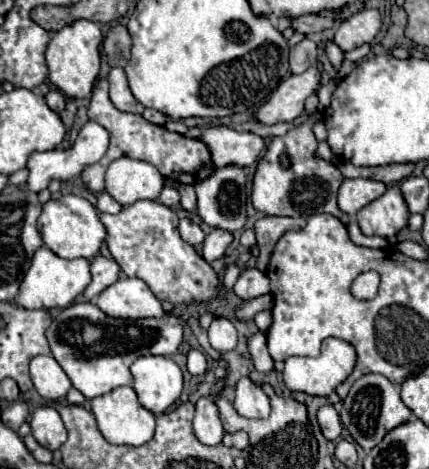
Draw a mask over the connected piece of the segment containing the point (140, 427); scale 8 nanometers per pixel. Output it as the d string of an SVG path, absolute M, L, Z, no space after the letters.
M118 387L106 395L92 399L92 413L96 417L98 429L108 443L114 445L144 445L154 435L154 415L138 403L132 387Z

